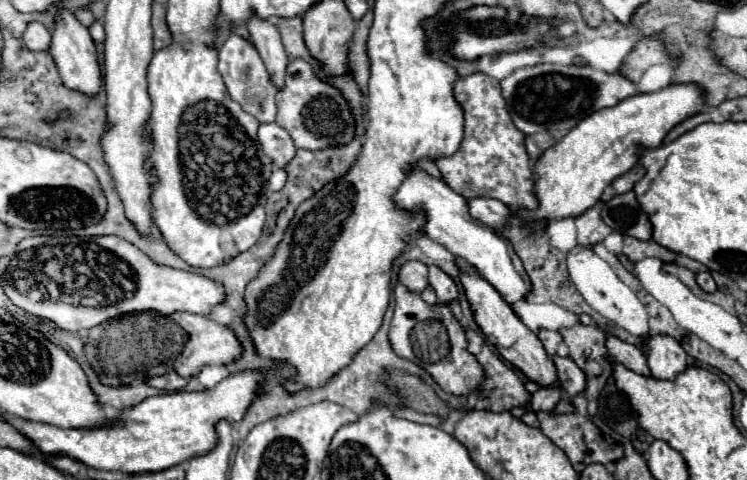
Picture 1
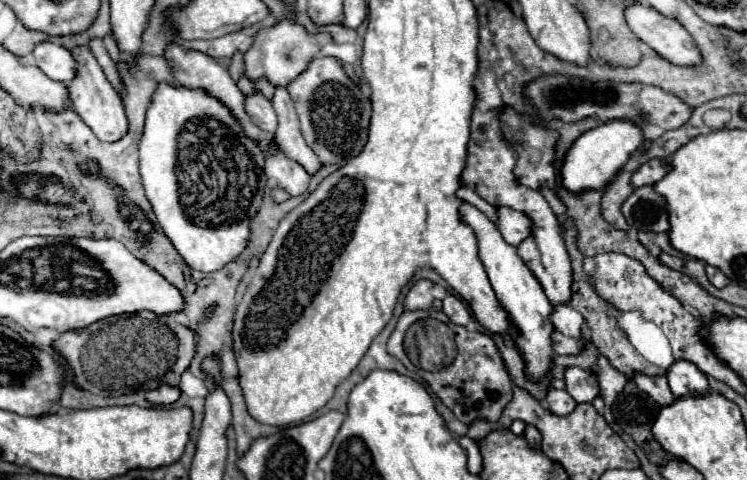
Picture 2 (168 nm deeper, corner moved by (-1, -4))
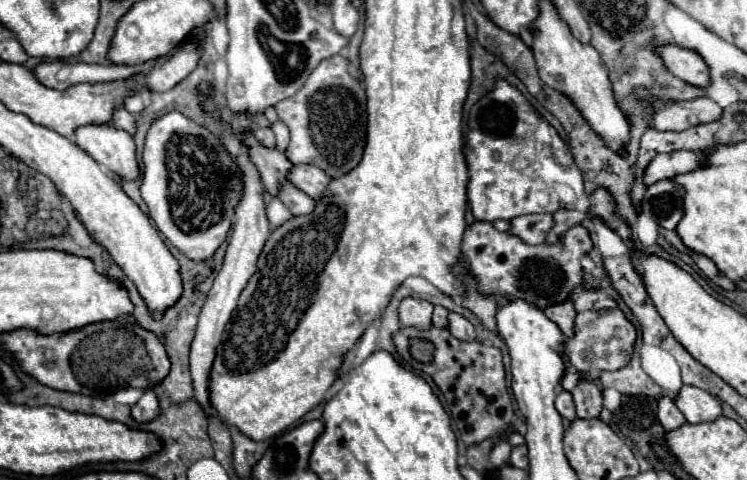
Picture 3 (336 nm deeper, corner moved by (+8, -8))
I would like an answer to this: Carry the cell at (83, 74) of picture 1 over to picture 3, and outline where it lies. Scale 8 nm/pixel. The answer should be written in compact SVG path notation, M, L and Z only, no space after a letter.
M86 125L76 131L76 143L112 177L134 181L140 177L132 135L114 125Z

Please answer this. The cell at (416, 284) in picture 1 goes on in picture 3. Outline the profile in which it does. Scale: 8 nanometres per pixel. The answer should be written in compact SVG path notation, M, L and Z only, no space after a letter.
M406 297L400 303L400 323L402 323L402 327L428 329L432 325L432 311L434 311L432 303L424 301L424 299Z

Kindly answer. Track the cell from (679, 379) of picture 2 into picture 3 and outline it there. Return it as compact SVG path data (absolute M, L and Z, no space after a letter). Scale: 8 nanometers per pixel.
M684 385L674 403L684 413L686 421L694 425L716 421L722 415L720 401L708 391L702 391L692 385Z

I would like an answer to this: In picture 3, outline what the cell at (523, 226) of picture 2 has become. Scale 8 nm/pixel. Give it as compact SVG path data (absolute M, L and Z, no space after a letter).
M534 213L534 215L520 215L510 221L512 229L510 233L518 235L522 241L530 245L540 245L546 241L546 235L554 227L554 219L550 213Z

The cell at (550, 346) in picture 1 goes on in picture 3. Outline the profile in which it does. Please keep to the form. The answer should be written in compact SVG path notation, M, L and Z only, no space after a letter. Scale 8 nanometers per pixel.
M588 309L576 315L576 333L574 337L566 339L564 351L570 363L580 373L586 373L592 367L598 371L616 371L628 365L628 361L632 359L636 337L638 337L636 327L626 319L626 315L620 309L600 309L600 311Z

